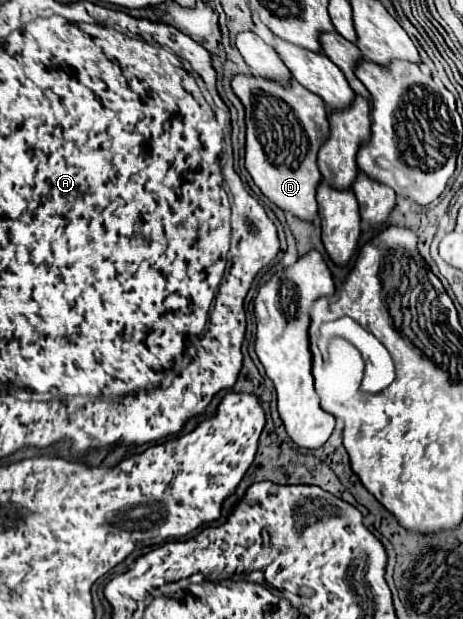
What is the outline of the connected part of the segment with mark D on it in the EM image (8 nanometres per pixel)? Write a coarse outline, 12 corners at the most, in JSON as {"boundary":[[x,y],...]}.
{"boundary":[[236,75],[246,169],[312,223],[330,135],[320,97]]}

